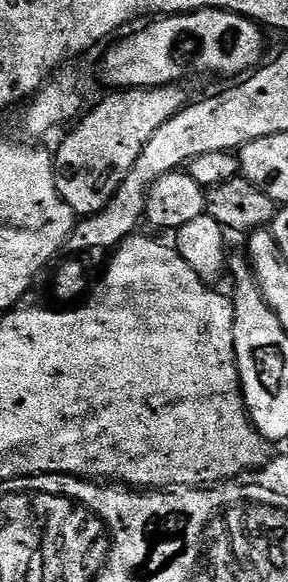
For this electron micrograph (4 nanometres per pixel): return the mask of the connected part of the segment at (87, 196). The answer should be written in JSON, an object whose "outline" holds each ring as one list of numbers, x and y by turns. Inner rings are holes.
{"outline":[[164,85,155,89,113,91,72,126,74,129,55,149,53,170,59,195,63,195,67,207,71,207,78,218,93,217,107,208,119,187,123,187,131,167,135,167,135,159,143,155,147,139,151,139,167,119,185,108,187,98,183,90,176,85]]}

